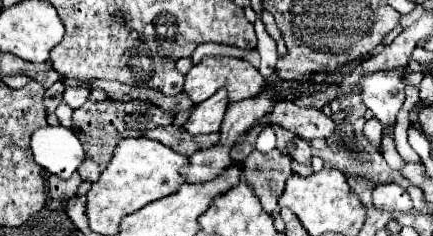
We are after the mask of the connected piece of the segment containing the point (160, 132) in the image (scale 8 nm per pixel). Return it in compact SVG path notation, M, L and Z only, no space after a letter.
M159 125L155 129L149 129L143 133L149 139L157 139L169 147L173 147L175 151L183 153L183 155L193 155L199 149L207 149L211 145L215 145L219 141L219 133L211 133L211 135L189 135L187 131L183 131L183 127L177 125Z

